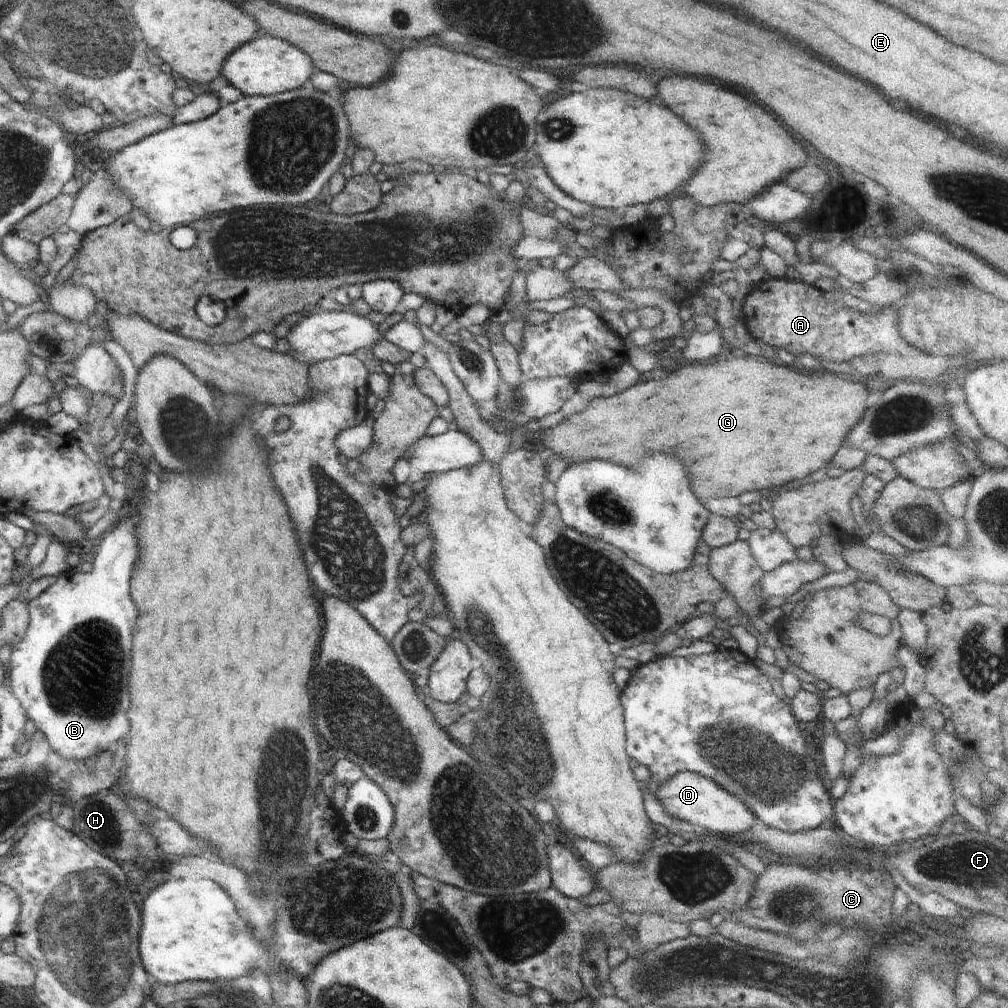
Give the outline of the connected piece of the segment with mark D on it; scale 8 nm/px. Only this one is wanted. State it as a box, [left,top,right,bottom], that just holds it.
[656,771,758,837]

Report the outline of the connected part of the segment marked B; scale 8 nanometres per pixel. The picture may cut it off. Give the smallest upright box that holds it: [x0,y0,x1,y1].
[10,516,138,761]

